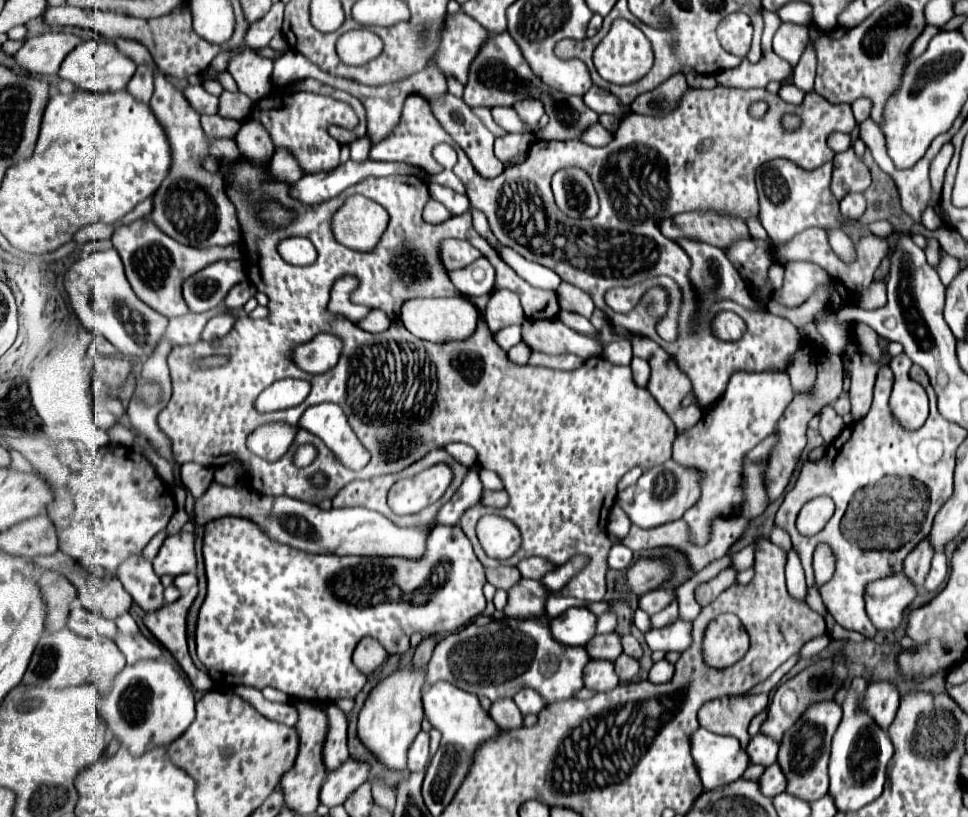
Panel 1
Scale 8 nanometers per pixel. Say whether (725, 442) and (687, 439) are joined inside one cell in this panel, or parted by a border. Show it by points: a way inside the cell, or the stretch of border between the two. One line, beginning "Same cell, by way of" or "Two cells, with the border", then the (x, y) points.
Same cell, by way of (710, 437)

